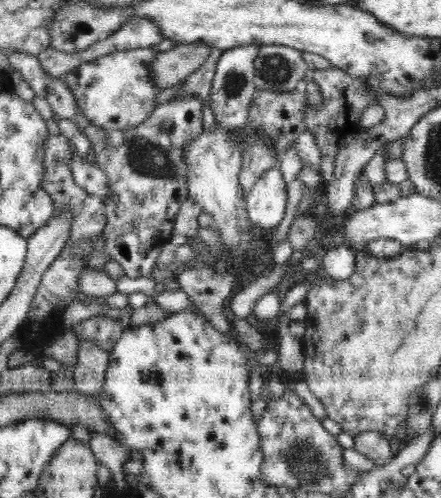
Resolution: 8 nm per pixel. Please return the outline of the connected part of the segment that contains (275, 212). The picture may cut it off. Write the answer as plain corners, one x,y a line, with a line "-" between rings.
279,167
262,173
245,197
245,209
250,222
259,231
278,226
286,210
287,184

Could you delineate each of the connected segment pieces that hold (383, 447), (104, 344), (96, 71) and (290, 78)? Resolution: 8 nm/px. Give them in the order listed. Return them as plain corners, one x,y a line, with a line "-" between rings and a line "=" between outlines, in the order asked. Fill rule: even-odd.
364,431
354,437
353,450
368,457
377,466
382,468
394,458
390,440
378,431
=
93,315
89,319
76,323
72,330
78,341
89,340
104,350
112,350
120,340
125,328
119,319
104,315
=
152,47
122,50
84,62
68,71
64,81
73,91
81,116
104,130
123,133
144,122
156,108
156,98
162,92
151,76
151,62
158,53
=
280,44
261,45
254,66
257,89
273,92
293,92
309,70
300,50

